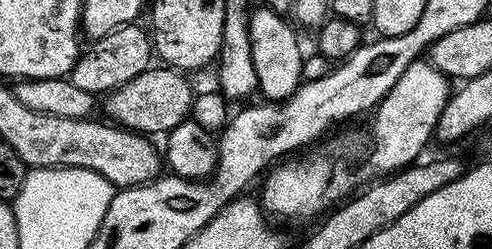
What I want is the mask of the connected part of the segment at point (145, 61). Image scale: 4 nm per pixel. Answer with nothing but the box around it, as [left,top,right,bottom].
[70,23,154,95]

